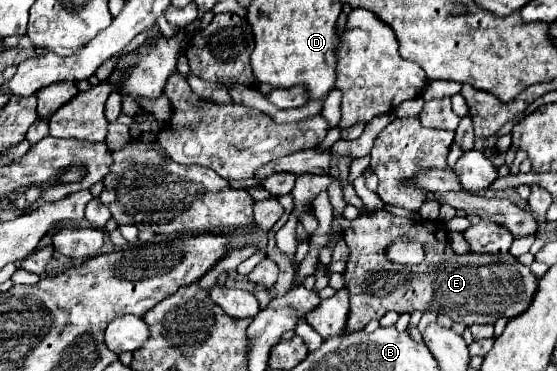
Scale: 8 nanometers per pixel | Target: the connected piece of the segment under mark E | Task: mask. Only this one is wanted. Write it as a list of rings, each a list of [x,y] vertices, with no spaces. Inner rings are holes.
[[[377,210],[377,212],[371,212],[371,214],[363,214],[363,216],[359,216],[345,232],[343,232],[343,240],[347,242],[347,246],[349,246],[349,260],[347,260],[347,268],[345,268],[345,272],[343,272],[343,278],[345,278],[345,286],[347,286],[347,290],[349,290],[349,294],[351,294],[351,308],[349,308],[349,316],[347,316],[347,324],[345,324],[345,332],[359,332],[359,330],[363,330],[365,328],[365,324],[369,322],[369,320],[379,320],[385,312],[389,312],[389,310],[395,310],[395,312],[399,312],[399,314],[405,314],[405,312],[415,312],[415,310],[419,310],[419,312],[435,312],[437,316],[439,314],[445,314],[445,316],[449,316],[453,322],[461,322],[461,324],[465,324],[465,326],[471,326],[471,324],[493,324],[497,318],[501,318],[501,316],[507,316],[507,318],[513,318],[513,314],[521,314],[525,308],[527,308],[527,302],[531,302],[531,294],[535,292],[535,282],[537,282],[537,278],[535,278],[535,274],[527,268],[527,266],[521,266],[519,264],[519,260],[515,258],[515,256],[511,256],[509,252],[507,254],[497,254],[497,256],[493,256],[493,254],[455,254],[453,250],[451,250],[451,246],[449,246],[449,238],[447,238],[447,232],[445,232],[445,226],[443,226],[443,222],[439,222],[439,220],[409,220],[409,218],[401,218],[401,216],[395,216],[395,214],[391,214],[391,212],[387,212],[387,210]],[[401,236],[407,236],[407,238],[411,238],[411,240],[417,240],[419,244],[423,244],[423,250],[425,250],[425,262],[423,262],[423,266],[427,266],[427,268],[431,268],[431,272],[425,272],[423,270],[423,274],[417,274],[417,272],[413,272],[411,268],[415,268],[415,266],[409,266],[409,264],[397,264],[397,262],[391,262],[389,258],[387,258],[387,248],[395,242],[395,238],[401,238]]]

